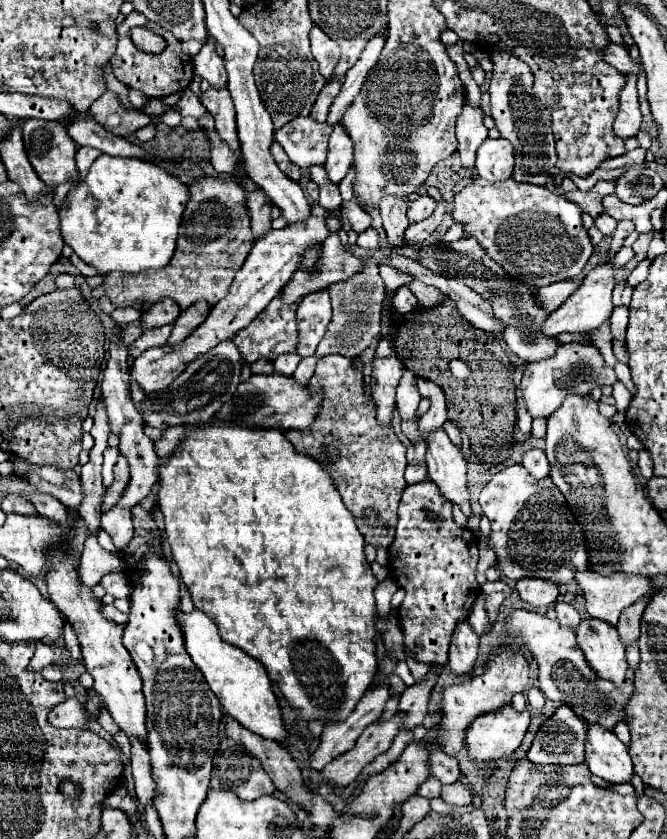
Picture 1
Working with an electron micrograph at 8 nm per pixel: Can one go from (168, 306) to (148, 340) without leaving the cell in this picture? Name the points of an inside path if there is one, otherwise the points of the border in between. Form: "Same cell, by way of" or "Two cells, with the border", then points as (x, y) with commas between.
Two cells, with the border (144, 331), (158, 329), (160, 327), (174, 323)

